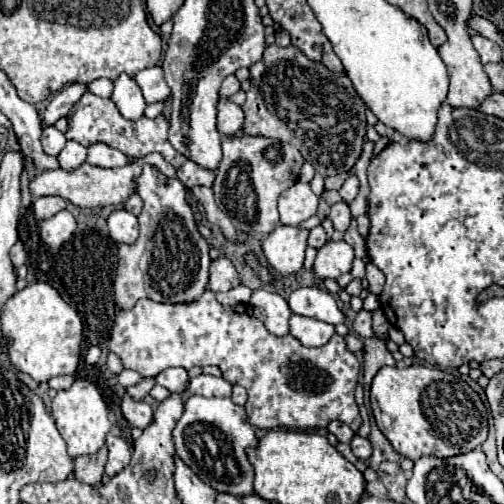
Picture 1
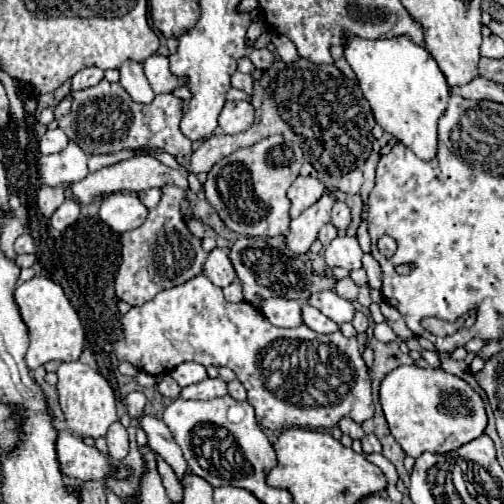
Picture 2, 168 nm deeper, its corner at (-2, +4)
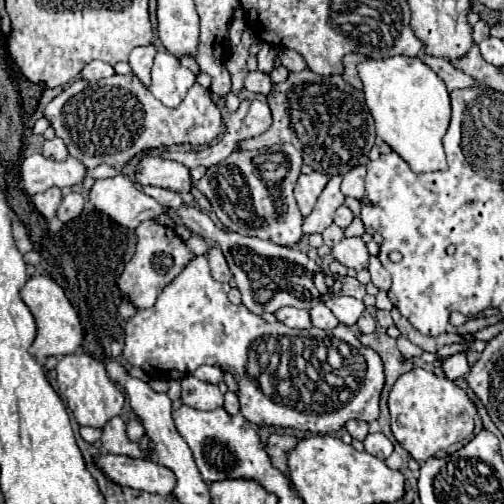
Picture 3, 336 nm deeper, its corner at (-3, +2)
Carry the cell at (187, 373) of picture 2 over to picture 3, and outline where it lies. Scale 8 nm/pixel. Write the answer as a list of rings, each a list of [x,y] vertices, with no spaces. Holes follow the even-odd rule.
[[[199,366],[193,376],[197,376],[203,382],[211,382],[211,384],[219,384],[223,380],[223,370],[219,366]]]

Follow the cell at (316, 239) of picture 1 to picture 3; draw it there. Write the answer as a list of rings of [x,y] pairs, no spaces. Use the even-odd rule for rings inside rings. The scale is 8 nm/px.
[[[331,224],[323,230],[323,240],[327,246],[337,246],[341,240],[343,240],[343,228],[339,228],[337,224]]]

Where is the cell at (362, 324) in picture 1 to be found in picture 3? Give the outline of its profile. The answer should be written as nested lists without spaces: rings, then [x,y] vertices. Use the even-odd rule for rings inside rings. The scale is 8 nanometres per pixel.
[[[365,310],[365,312],[361,314],[359,322],[357,322],[357,328],[359,328],[359,332],[363,332],[363,334],[371,334],[371,332],[375,332],[377,322],[375,322],[375,318]]]

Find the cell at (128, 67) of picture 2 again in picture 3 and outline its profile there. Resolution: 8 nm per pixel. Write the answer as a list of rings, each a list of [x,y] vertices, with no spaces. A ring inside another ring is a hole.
[[[147,44],[147,46],[137,46],[129,56],[129,64],[131,64],[133,72],[139,76],[139,80],[145,86],[149,86],[149,74],[151,74],[155,52],[157,52],[155,44]]]

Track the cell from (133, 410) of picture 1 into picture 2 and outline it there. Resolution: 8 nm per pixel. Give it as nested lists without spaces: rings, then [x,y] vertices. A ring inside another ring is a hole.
[[[142,414],[138,422],[148,436],[148,446],[174,470],[178,482],[182,484],[182,478],[192,472],[188,462],[184,462],[184,456],[180,454],[180,446],[176,446],[176,440],[172,438],[172,432],[164,424],[164,420],[158,418],[156,414]]]

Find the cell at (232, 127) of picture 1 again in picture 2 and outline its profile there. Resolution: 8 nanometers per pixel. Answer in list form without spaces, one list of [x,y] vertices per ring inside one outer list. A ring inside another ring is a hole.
[[[242,100],[242,102],[226,102],[220,118],[218,118],[218,126],[222,126],[224,134],[238,134],[248,130],[248,126],[252,126],[254,120],[254,108],[250,102]]]

